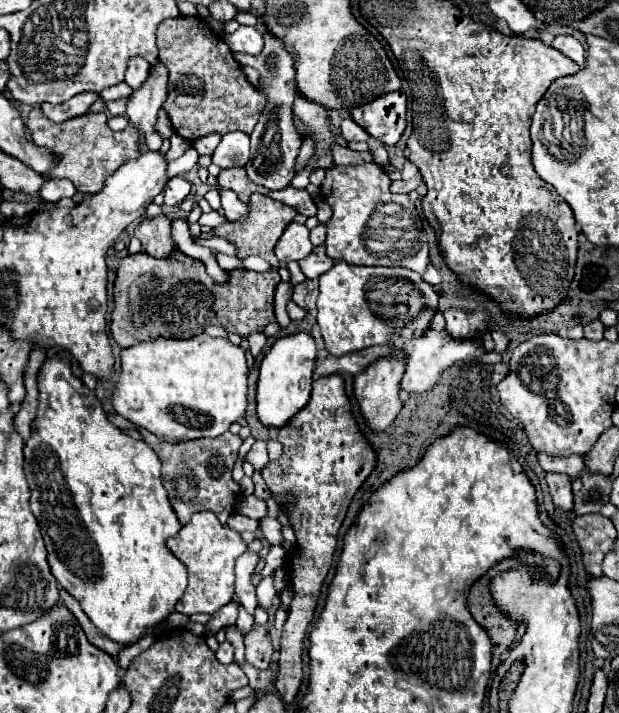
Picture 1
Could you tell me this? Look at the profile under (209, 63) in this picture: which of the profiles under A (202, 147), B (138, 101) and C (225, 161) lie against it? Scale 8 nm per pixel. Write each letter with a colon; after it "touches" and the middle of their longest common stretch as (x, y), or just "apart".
A: touches (207, 134)
B: touches (168, 80)
C: touches (235, 131)

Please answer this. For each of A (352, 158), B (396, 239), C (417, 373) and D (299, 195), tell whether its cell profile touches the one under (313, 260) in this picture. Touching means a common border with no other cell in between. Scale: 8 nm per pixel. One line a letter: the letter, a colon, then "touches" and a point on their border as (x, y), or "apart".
A: apart
B: touches (327, 253)
C: apart
D: apart

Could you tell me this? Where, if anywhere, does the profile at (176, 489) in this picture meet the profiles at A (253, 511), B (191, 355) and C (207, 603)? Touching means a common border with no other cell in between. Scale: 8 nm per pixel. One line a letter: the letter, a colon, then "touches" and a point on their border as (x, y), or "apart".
A: touches (237, 503)
B: touches (181, 441)
C: touches (205, 511)

